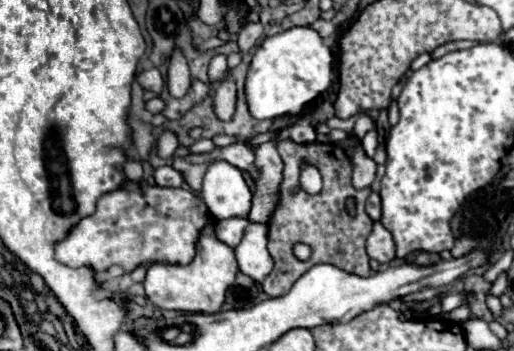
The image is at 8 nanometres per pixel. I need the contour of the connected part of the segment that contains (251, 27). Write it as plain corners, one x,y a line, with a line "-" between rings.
249,22
249,24
239,32
239,38
237,38
241,52
247,52
249,48
253,48
255,42
257,42
261,36
263,36
263,26

